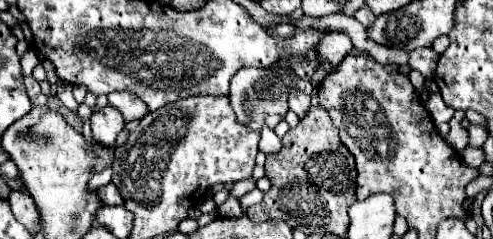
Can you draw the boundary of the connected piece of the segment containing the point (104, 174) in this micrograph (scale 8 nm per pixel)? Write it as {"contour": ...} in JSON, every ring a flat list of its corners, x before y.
{"contour":[[106,167,104,171,96,173,92,179,90,179,90,189,98,189,102,185,108,185,112,181,112,167]]}

